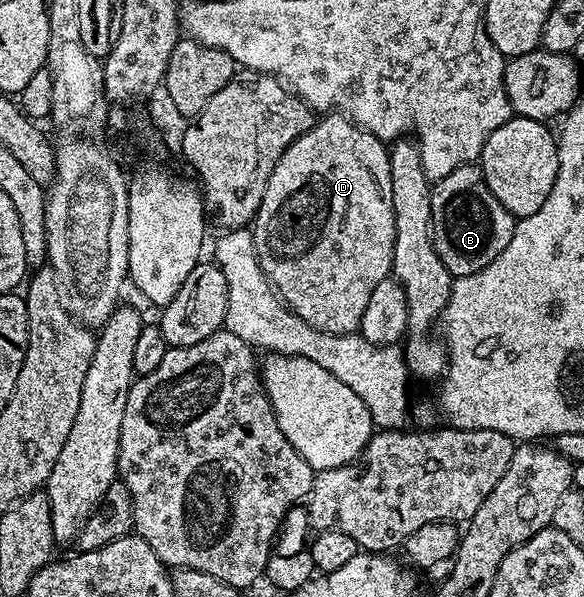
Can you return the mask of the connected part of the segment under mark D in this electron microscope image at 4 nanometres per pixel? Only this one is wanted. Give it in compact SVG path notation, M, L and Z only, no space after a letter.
M344 116L326 118L329 118L326 122L318 121L306 134L297 138L287 147L283 156L275 164L275 168L267 180L267 188L263 192L263 200L257 209L257 216L251 223L251 233L259 268L281 302L313 330L324 334L351 334L360 331L361 321L367 312L367 304L377 285L384 278L390 277L397 236L395 216L398 211L391 204L391 164L386 143L379 141L374 134L353 125L352 121Z

